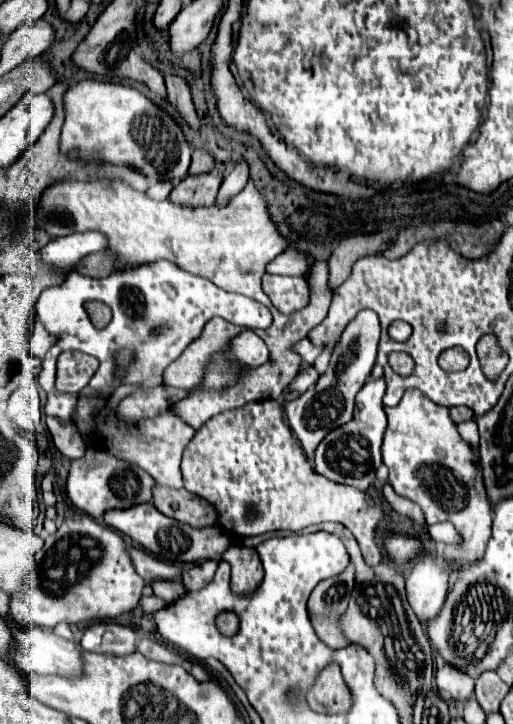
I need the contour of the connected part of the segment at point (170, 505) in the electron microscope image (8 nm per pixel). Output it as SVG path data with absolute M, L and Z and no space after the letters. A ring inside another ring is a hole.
M156 484L152 488L152 504L170 518L176 518L180 522L186 522L194 528L212 526L216 524L216 512L214 508L200 496L188 492L186 488L170 488Z

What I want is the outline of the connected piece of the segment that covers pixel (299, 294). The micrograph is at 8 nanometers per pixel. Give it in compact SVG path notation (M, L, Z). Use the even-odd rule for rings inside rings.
M264 274L262 288L272 304L286 316L306 308L310 302L310 282L306 276Z

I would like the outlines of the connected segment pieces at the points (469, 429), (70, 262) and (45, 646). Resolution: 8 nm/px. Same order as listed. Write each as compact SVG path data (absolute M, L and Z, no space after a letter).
M474 420L460 422L460 424L458 424L458 432L460 432L460 436L462 436L468 444L472 444L474 448L478 446L478 428L476 428L476 422L474 422Z
M84 232L84 234L68 234L52 238L44 248L44 262L54 268L70 270L80 258L92 252L102 252L108 248L108 238L100 232Z
M12 628L12 642L10 642L8 660L14 662L14 666L20 668L24 674L76 676L82 670L80 646L76 642L70 642L70 640L56 636L52 630L42 630L42 628Z

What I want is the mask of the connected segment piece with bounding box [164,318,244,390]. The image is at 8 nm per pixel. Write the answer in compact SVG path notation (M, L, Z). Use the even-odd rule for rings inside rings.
M212 318L202 334L182 352L180 358L176 358L166 370L164 370L164 382L176 388L184 388L190 390L194 388L200 378L202 378L202 370L208 364L210 356L218 350L222 350L226 346L226 342L240 334L244 328L234 326L230 322L226 322L224 318Z

